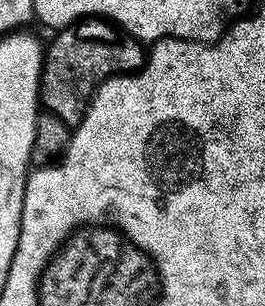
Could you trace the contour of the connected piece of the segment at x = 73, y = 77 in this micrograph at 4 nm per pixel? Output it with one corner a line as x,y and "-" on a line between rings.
85,18
73,22
71,26
57,29
53,34
56,35
53,36
49,46
47,43
44,50
44,63
40,69
40,102
43,109
54,112
54,116
66,120
66,124
70,127
79,126
101,82
117,74
131,74
144,67
146,50
141,42
105,19

